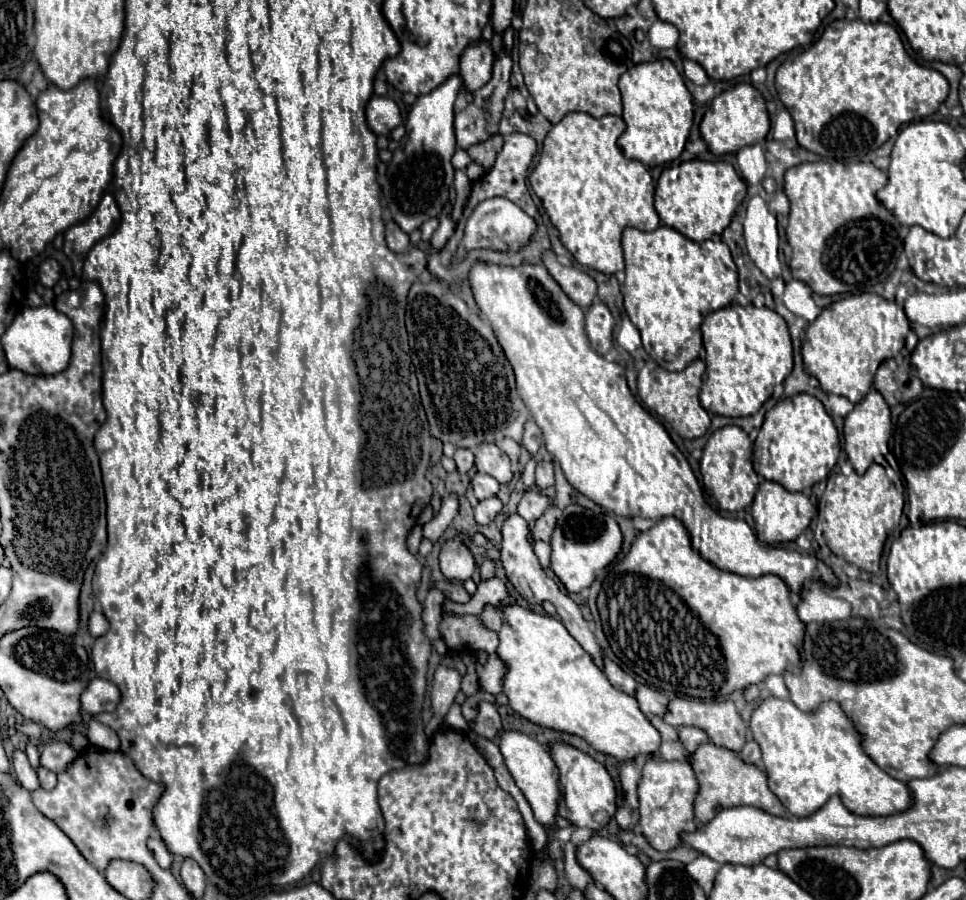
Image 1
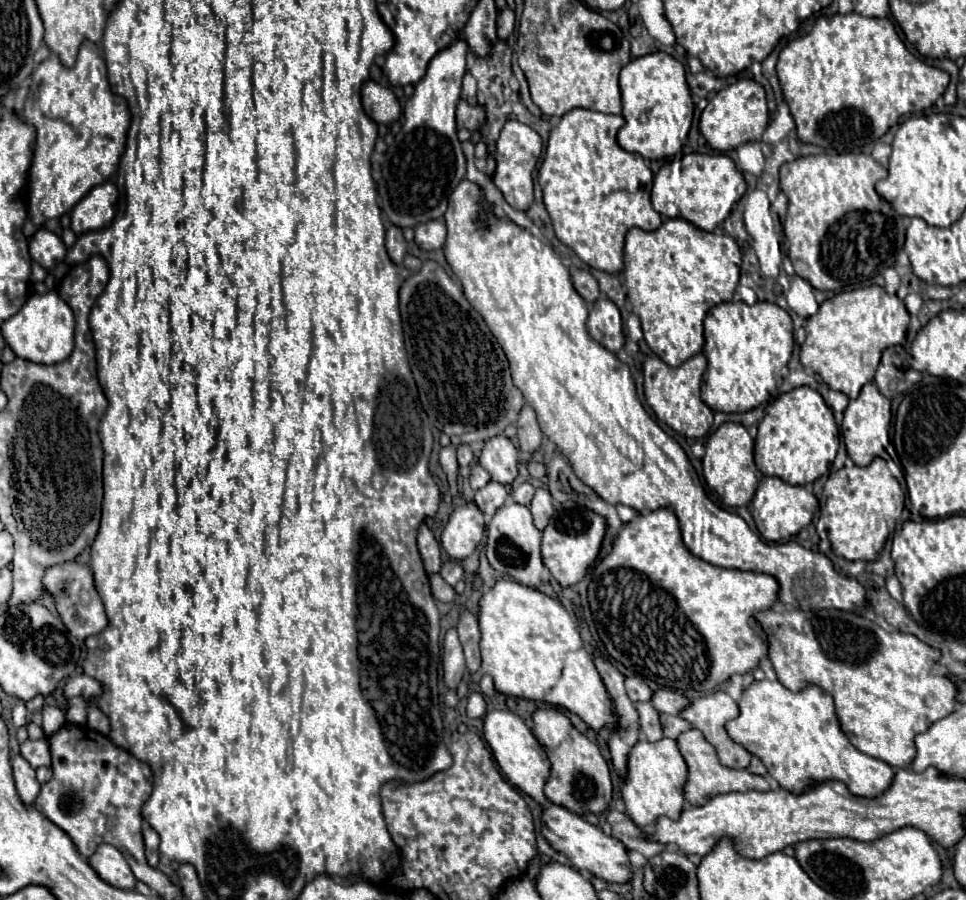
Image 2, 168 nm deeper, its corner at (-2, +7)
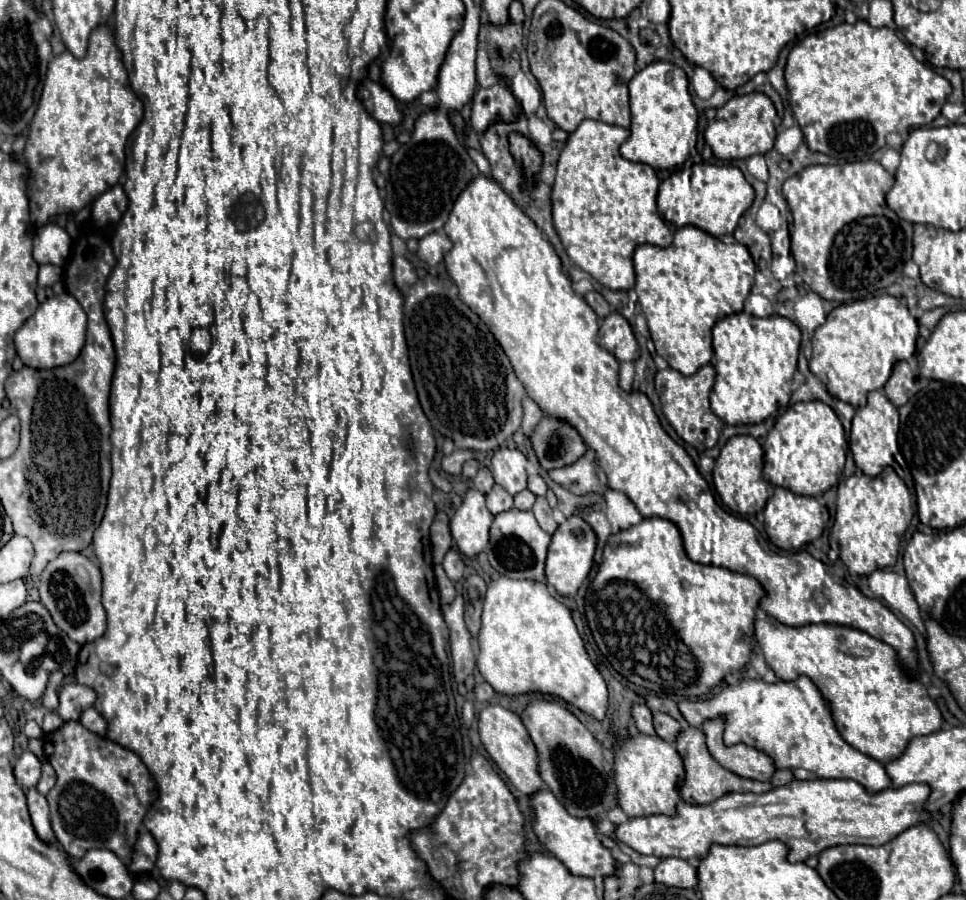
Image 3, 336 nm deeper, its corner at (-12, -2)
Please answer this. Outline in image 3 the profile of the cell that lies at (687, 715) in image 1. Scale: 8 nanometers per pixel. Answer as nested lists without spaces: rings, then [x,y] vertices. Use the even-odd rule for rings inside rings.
[[[713,718],[711,722],[705,722],[701,730],[707,736],[707,748],[711,756],[727,770],[751,778],[751,780],[763,780],[769,782],[775,774],[773,760],[751,746],[725,746],[723,744],[723,718]]]

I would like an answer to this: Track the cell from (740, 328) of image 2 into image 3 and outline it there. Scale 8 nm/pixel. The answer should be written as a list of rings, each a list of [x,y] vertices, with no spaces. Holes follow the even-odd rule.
[[[747,312],[721,318],[712,330],[714,356],[711,364],[717,376],[711,392],[711,410],[725,424],[759,424],[769,417],[776,418],[783,415],[789,407],[789,396],[793,390],[793,374],[797,370],[799,344],[801,344],[801,330],[787,318],[781,316],[757,318]]]

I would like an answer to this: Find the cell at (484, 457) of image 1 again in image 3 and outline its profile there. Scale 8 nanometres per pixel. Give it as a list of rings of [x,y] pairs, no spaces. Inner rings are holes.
[[[497,448],[491,460],[491,472],[499,486],[503,486],[509,494],[517,494],[527,488],[527,458],[517,448]]]

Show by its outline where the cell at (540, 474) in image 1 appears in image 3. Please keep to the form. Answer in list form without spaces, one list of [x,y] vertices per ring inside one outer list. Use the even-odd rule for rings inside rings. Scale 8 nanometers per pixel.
[[[533,474],[533,476],[527,478],[527,488],[529,488],[535,496],[545,496],[545,492],[547,492],[547,484],[545,484],[545,480],[543,480],[539,474]]]

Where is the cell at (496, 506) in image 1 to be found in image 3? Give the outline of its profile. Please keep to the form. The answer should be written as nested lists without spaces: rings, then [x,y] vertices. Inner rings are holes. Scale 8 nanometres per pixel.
[[[493,486],[489,492],[487,492],[487,508],[491,514],[499,514],[499,512],[505,512],[505,510],[511,510],[513,508],[513,496],[503,490],[501,486]]]

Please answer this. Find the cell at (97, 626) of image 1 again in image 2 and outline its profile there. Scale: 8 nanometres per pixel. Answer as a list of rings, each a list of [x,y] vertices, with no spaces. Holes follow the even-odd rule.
[[[63,563],[63,565],[49,567],[43,577],[43,585],[45,585],[47,593],[55,599],[61,619],[63,619],[65,627],[69,629],[69,633],[73,633],[79,639],[87,639],[89,635],[97,635],[105,629],[107,615],[105,615],[103,603],[95,591],[93,573],[89,567],[79,565],[79,563]]]

